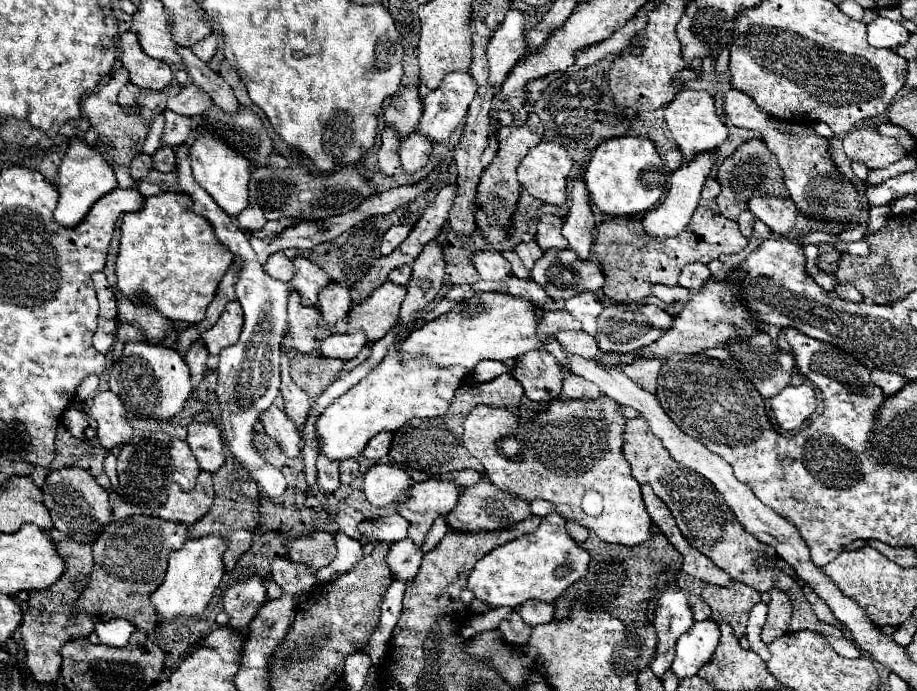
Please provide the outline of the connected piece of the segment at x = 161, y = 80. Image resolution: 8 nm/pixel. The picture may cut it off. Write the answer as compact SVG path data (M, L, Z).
M127 31L119 35L117 45L121 49L121 63L125 69L129 69L129 81L133 85L147 89L163 89L171 83L173 73L169 65L145 55L139 47L135 33Z

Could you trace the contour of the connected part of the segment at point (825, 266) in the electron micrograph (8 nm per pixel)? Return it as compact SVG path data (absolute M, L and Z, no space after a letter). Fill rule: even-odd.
M837 253L819 255L819 267L821 267L825 273L835 273L835 271L837 271L837 261L839 261L839 255L837 255Z

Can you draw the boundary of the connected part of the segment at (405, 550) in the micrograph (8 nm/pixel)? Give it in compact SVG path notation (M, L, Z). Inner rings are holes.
M401 539L393 543L387 553L387 565L393 577L403 583L409 583L411 579L415 579L421 567L421 559L423 559L423 551L415 547L411 539Z

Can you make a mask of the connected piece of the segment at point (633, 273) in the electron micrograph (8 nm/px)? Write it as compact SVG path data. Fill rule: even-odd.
M697 207L685 231L665 241L653 241L653 239L649 241L649 237L643 235L643 227L639 219L617 217L613 221L603 221L597 227L593 255L603 265L603 273L605 273L605 283L601 291L617 303L631 303L649 297L651 285L655 283L663 283L671 287L677 285L679 271L685 265L689 263L707 265L719 255L739 253L741 249L747 247L747 243L749 239L741 235L739 225L735 221L729 221L713 213L709 207Z

